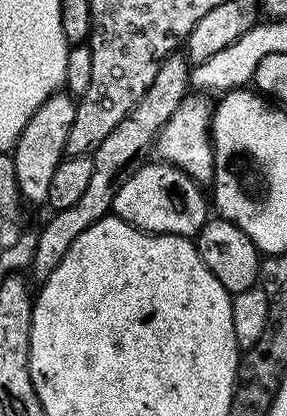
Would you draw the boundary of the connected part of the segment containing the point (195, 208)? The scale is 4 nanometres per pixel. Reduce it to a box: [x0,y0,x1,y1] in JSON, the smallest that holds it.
[111,163,209,238]

